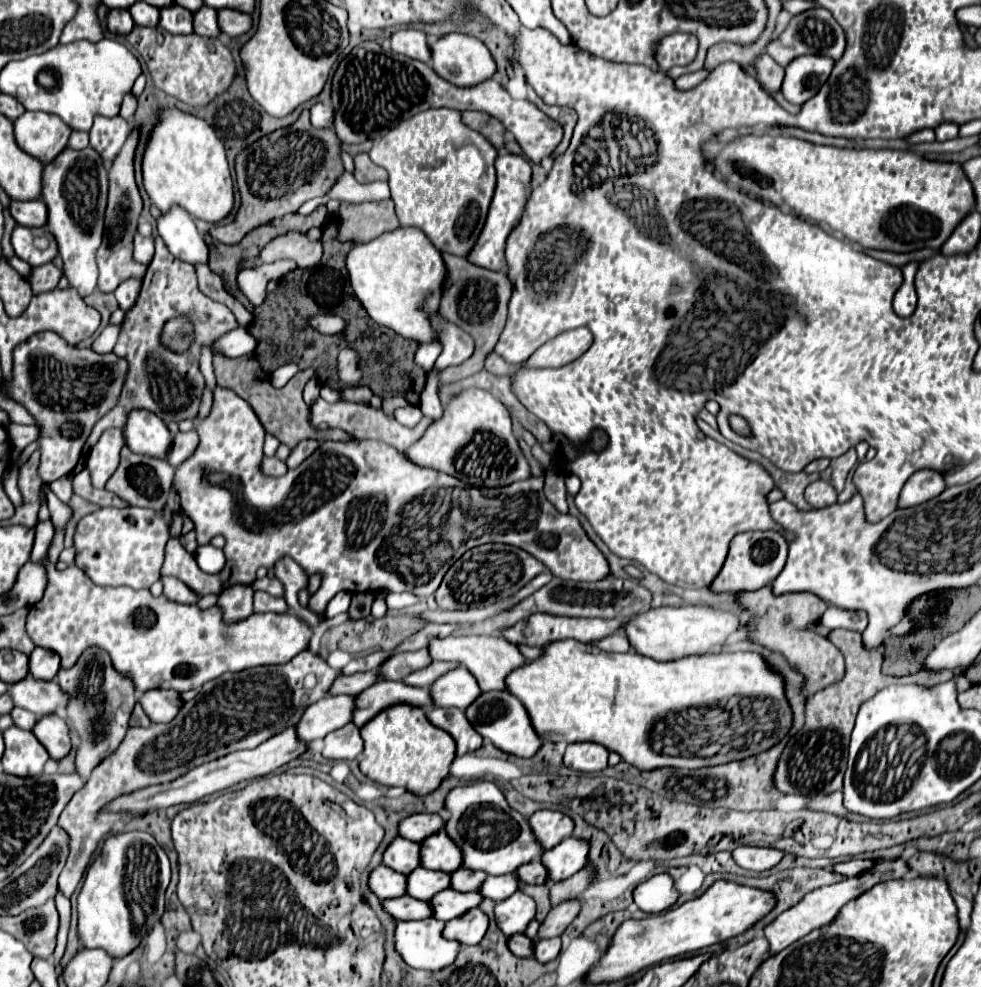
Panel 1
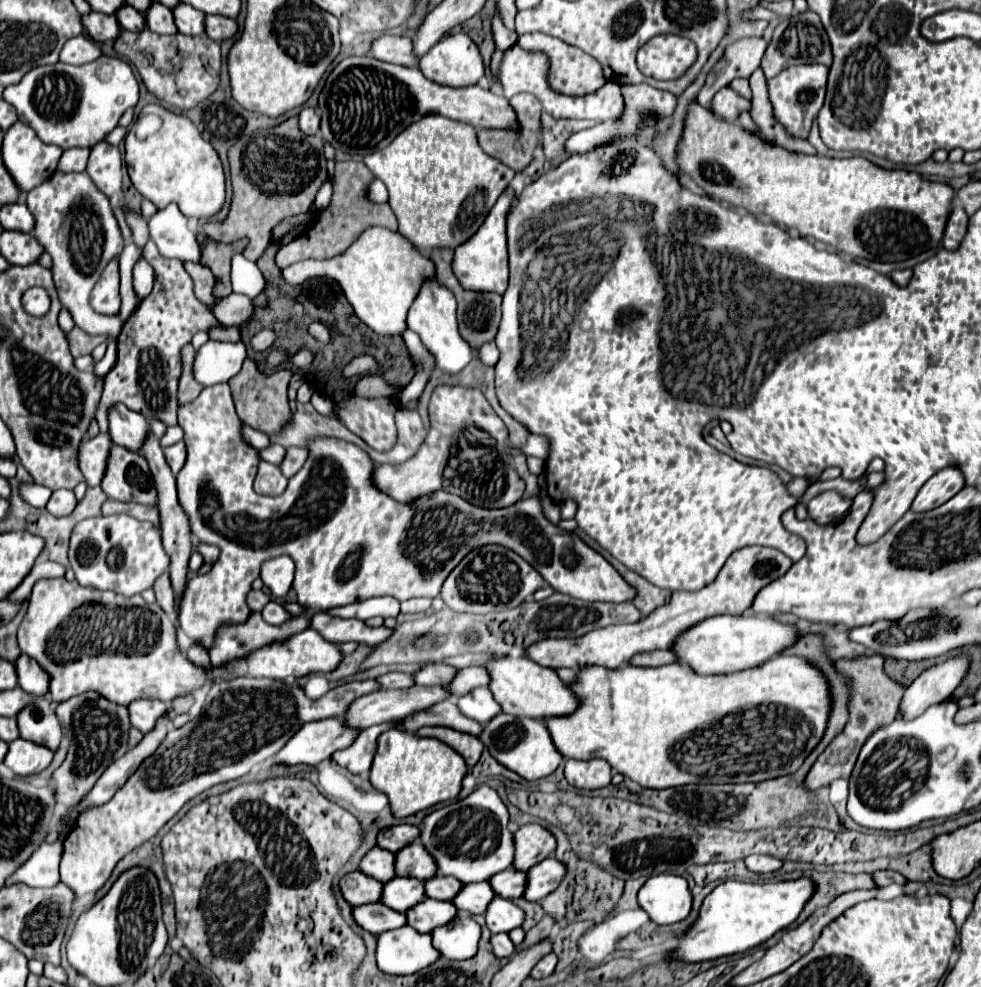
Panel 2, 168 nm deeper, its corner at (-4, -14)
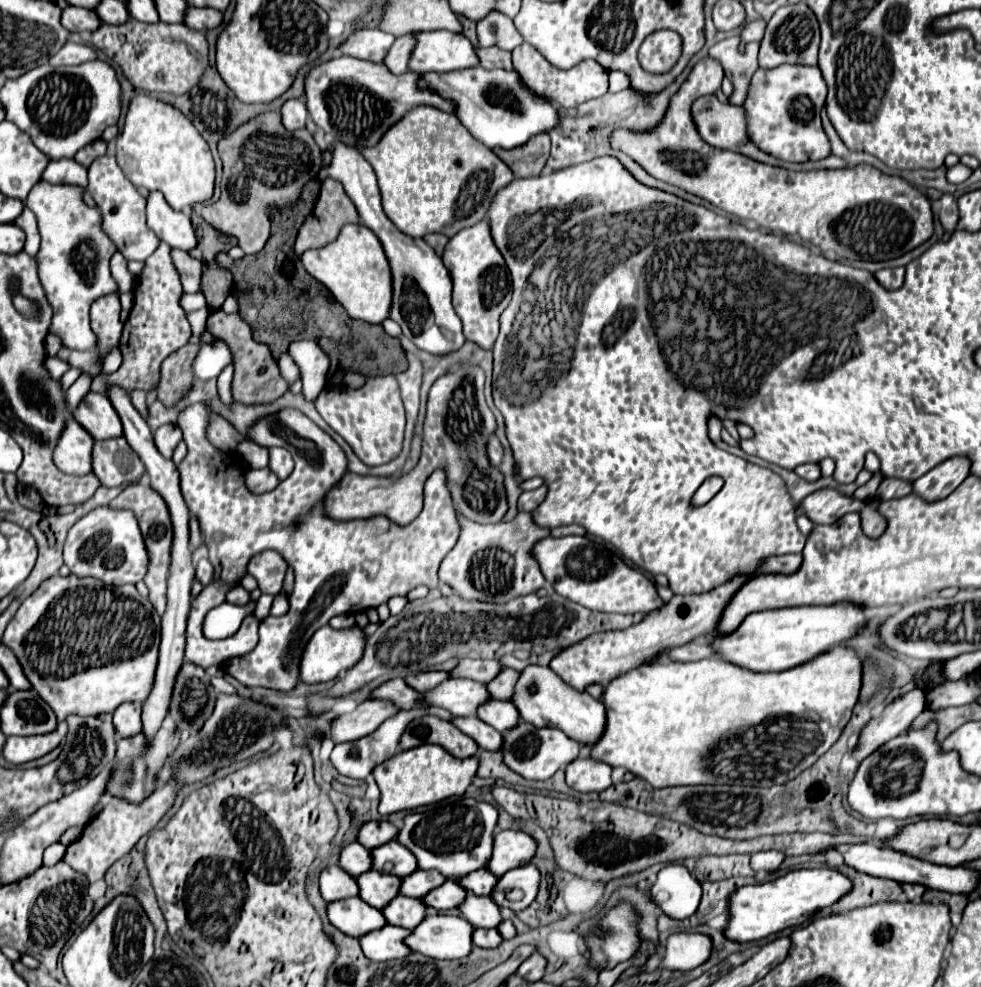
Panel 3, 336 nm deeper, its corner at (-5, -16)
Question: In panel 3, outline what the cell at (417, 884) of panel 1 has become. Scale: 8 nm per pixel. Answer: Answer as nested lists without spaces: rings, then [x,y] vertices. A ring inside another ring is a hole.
[[[371,870],[357,876],[357,884],[359,884],[359,896],[373,908],[381,910],[385,908],[385,904],[389,904],[389,900],[395,900],[399,896],[397,888],[401,888],[401,878],[389,874],[381,876],[379,872]]]

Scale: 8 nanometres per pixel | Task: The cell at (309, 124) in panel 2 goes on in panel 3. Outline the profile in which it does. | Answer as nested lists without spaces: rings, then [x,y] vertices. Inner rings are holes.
[[[289,100],[281,108],[281,116],[283,116],[283,126],[293,132],[297,128],[305,128],[309,112],[307,112],[303,100]]]

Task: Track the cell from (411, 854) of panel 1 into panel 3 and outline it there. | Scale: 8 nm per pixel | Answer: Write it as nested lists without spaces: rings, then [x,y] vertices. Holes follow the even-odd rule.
[[[359,842],[345,846],[341,852],[341,868],[351,876],[361,876],[361,872],[369,872],[373,868],[371,850],[361,846]]]

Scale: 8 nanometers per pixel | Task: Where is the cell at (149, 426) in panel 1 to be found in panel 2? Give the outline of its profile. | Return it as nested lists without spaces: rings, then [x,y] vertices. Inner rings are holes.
[[[114,404],[108,412],[108,434],[110,440],[118,446],[124,446],[132,452],[138,452],[150,426],[144,416],[128,410],[126,406]]]

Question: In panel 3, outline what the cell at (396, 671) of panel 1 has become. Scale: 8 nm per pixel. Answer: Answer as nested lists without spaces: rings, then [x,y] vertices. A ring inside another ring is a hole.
[[[463,658],[451,672],[449,678],[471,678],[477,682],[489,682],[499,674],[501,666],[497,660],[473,660]]]

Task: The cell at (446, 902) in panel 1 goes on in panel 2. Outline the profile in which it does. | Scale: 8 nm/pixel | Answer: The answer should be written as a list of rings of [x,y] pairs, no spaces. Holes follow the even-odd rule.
[[[422,900],[410,910],[406,910],[406,922],[416,928],[418,932],[430,932],[442,922],[450,922],[456,916],[456,908],[450,902],[436,902],[436,900]]]

